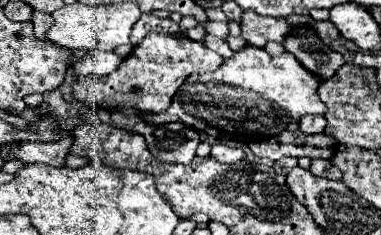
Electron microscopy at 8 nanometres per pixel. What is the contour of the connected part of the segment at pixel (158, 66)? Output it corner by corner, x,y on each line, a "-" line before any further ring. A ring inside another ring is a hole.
146,35
144,41
140,45
136,45
132,49
132,53
120,63
120,67
106,75
106,77
84,77
84,79
76,79
76,83
72,85
76,99
80,99
82,103
86,103
88,107
98,107
98,103
102,101
114,101
118,107
136,107
136,109
146,109
146,111
166,111
170,107
170,101
174,97
174,93
180,89
180,85
192,75
192,73
200,73
200,71
216,71
222,65
222,57
214,51
210,51
206,45
192,41
184,35

